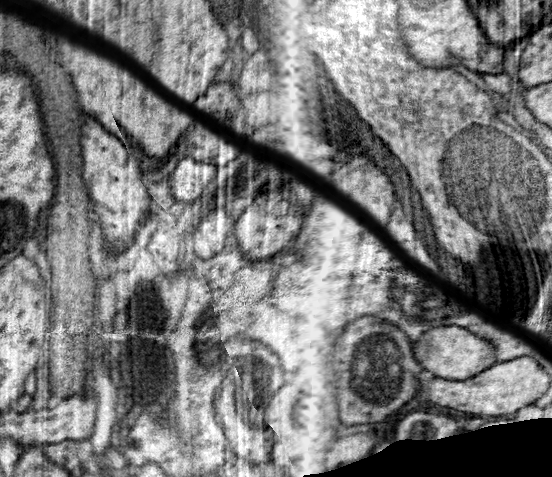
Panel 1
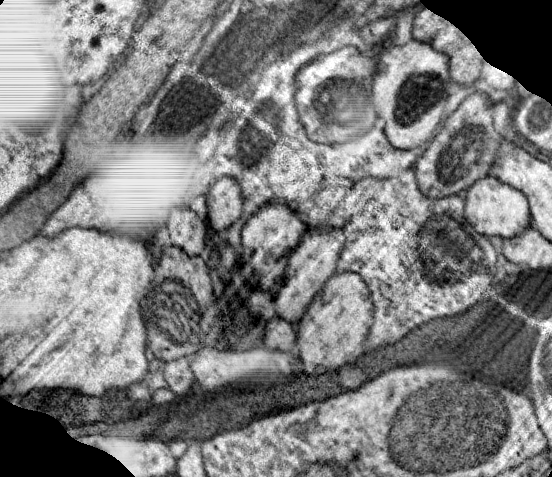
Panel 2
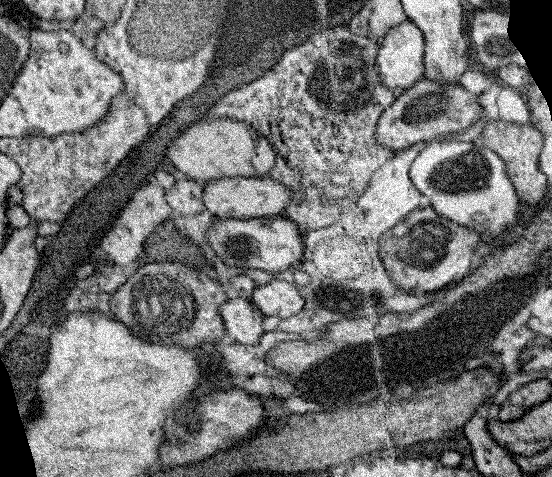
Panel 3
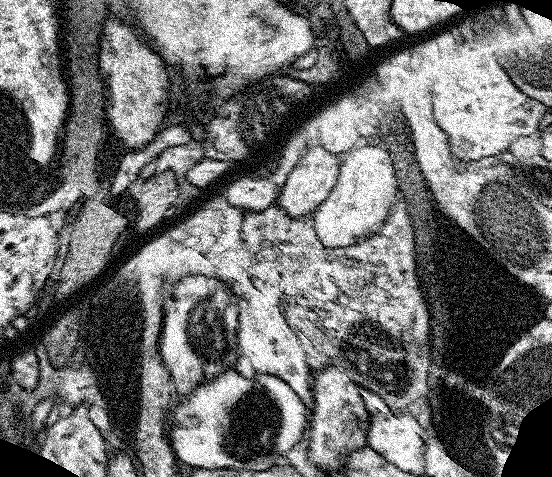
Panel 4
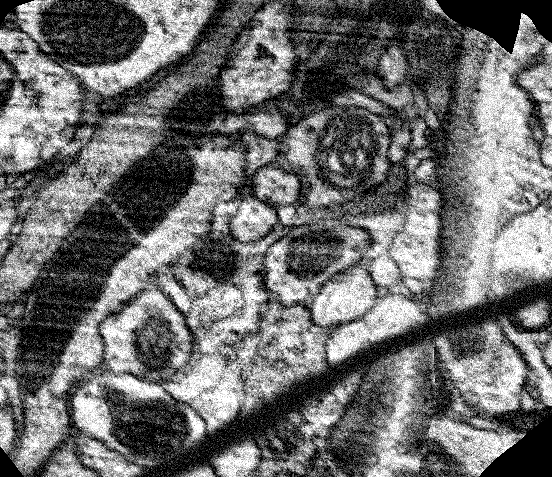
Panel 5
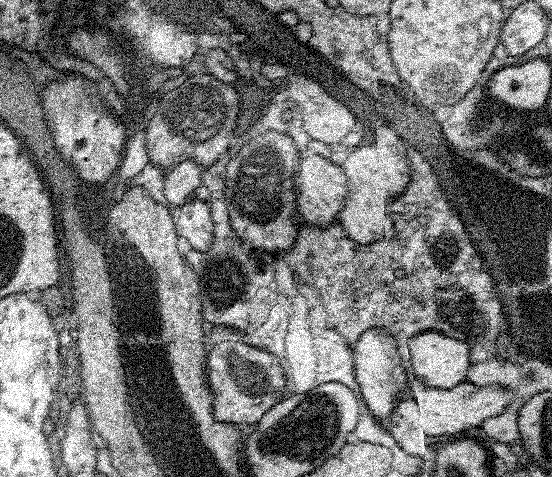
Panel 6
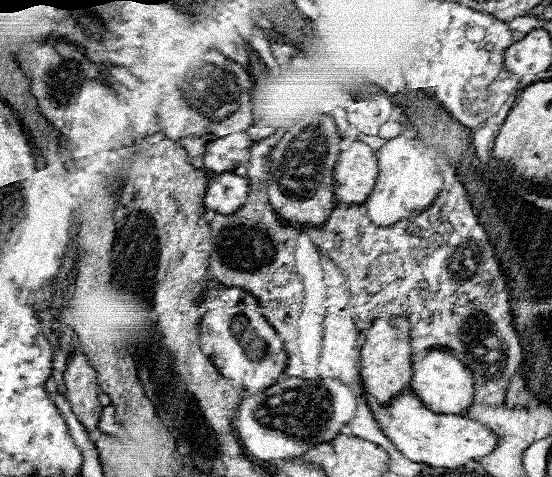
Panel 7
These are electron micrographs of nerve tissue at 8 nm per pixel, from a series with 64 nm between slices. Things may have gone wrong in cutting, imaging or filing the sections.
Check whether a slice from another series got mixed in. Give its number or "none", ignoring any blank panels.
none

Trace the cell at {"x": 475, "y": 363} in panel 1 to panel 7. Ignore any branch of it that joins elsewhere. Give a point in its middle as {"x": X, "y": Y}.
{"x": 441, "y": 382}

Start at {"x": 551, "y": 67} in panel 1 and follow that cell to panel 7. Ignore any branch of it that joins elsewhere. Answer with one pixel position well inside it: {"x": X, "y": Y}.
{"x": 534, "y": 54}

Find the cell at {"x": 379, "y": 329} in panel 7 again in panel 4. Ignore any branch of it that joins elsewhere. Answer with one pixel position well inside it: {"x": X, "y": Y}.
{"x": 343, "y": 418}

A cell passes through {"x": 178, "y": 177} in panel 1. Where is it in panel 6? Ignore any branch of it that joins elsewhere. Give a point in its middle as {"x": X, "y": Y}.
{"x": 179, "y": 187}

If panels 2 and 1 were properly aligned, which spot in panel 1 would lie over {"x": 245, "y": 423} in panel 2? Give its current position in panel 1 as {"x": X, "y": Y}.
{"x": 322, "y": 63}

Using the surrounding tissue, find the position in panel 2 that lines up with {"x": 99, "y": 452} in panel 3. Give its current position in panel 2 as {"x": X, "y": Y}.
{"x": 20, "y": 300}

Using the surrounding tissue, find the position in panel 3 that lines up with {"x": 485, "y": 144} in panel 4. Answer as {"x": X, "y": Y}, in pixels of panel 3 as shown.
{"x": 103, "y": 69}

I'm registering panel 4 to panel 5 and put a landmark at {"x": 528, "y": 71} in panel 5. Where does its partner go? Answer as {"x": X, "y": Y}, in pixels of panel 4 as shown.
{"x": 393, "y": 5}

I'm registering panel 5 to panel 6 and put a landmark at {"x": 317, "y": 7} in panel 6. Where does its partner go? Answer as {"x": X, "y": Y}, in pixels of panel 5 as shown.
{"x": 524, "y": 120}

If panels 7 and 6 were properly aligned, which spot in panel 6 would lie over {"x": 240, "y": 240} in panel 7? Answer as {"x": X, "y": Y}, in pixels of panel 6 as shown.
{"x": 220, "y": 270}

